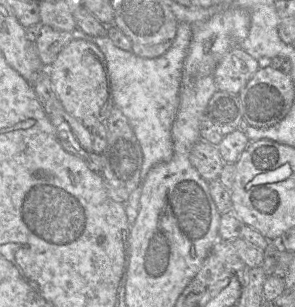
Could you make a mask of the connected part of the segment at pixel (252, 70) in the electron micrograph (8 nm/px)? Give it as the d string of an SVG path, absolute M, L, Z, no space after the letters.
M235 47L222 57L215 68L216 87L219 91L239 94L259 68L257 59Z

